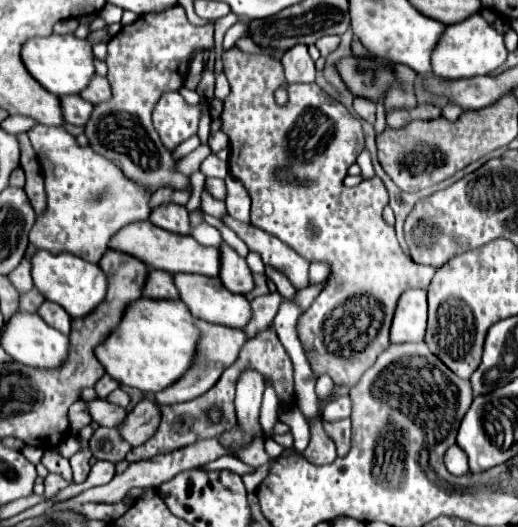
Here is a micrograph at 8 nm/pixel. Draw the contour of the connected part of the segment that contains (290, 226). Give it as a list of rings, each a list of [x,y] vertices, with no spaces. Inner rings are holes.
[[[236,46],[222,56],[224,72],[230,82],[230,94],[224,100],[222,130],[230,138],[230,176],[240,180],[250,194],[252,210],[250,222],[256,228],[280,238],[296,254],[308,262],[328,262],[332,266],[328,286],[312,306],[300,314],[296,332],[312,366],[314,376],[328,374],[336,386],[356,386],[362,374],[376,362],[378,354],[390,346],[390,322],[400,294],[408,288],[428,288],[436,268],[420,266],[408,258],[392,226],[382,220],[382,210],[388,204],[388,192],[380,178],[370,178],[356,188],[342,186],[348,166],[364,148],[364,132],[360,120],[354,118],[340,102],[328,96],[318,84],[290,84],[288,106],[274,102],[274,90],[286,84],[280,60],[270,56],[250,56]],[[276,170],[288,170],[296,178],[310,182],[310,186],[288,186],[276,178]]]

